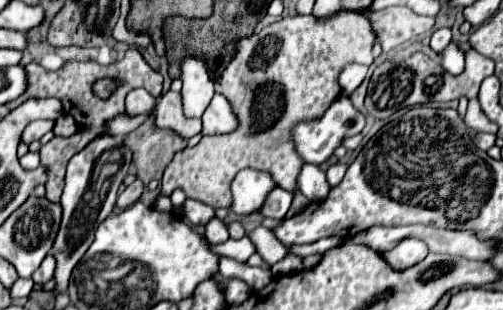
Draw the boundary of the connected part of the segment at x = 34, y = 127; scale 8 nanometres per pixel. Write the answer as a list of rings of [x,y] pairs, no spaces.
[[[35,120],[31,122],[25,132],[23,132],[23,142],[29,146],[35,140],[41,140],[41,136],[45,136],[49,130],[53,130],[55,122],[53,120]]]

